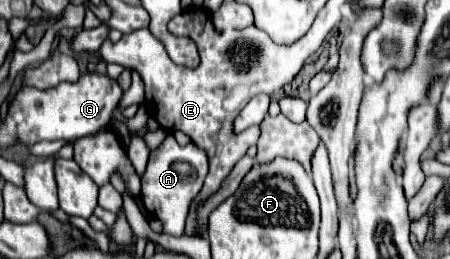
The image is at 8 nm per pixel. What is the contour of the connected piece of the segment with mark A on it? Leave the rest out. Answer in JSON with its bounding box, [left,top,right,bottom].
[140,133,208,237]

